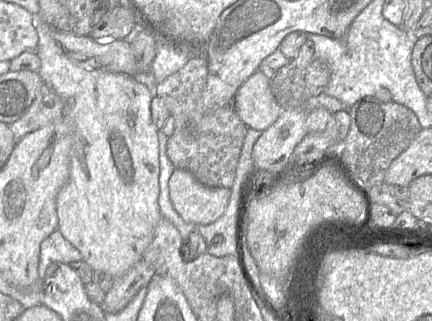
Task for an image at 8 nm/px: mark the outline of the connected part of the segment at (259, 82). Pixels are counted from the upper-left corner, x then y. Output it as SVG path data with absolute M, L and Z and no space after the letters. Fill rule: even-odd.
M260 70L240 86L232 107L248 128L259 131L270 127L282 112L272 93L269 77Z

